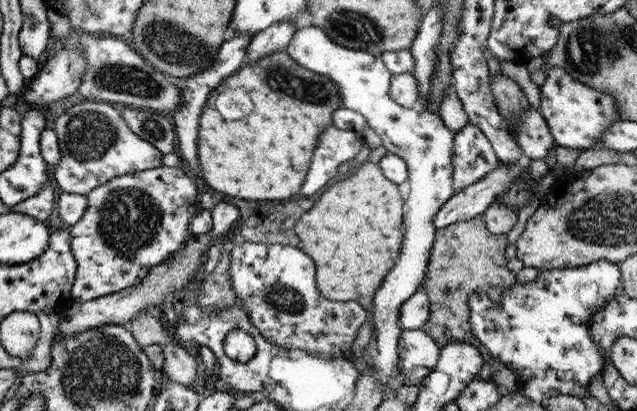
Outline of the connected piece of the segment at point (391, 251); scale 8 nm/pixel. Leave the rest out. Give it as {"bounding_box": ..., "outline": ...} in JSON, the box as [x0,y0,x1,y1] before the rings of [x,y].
{"bounding_box":[297,161,405,311],"outline":[[[367,161],[357,173],[329,187],[297,225],[303,251],[315,261],[321,296],[333,301],[356,301],[373,311],[373,296],[393,267],[401,249],[405,201],[399,187],[385,178],[380,165]]]}

